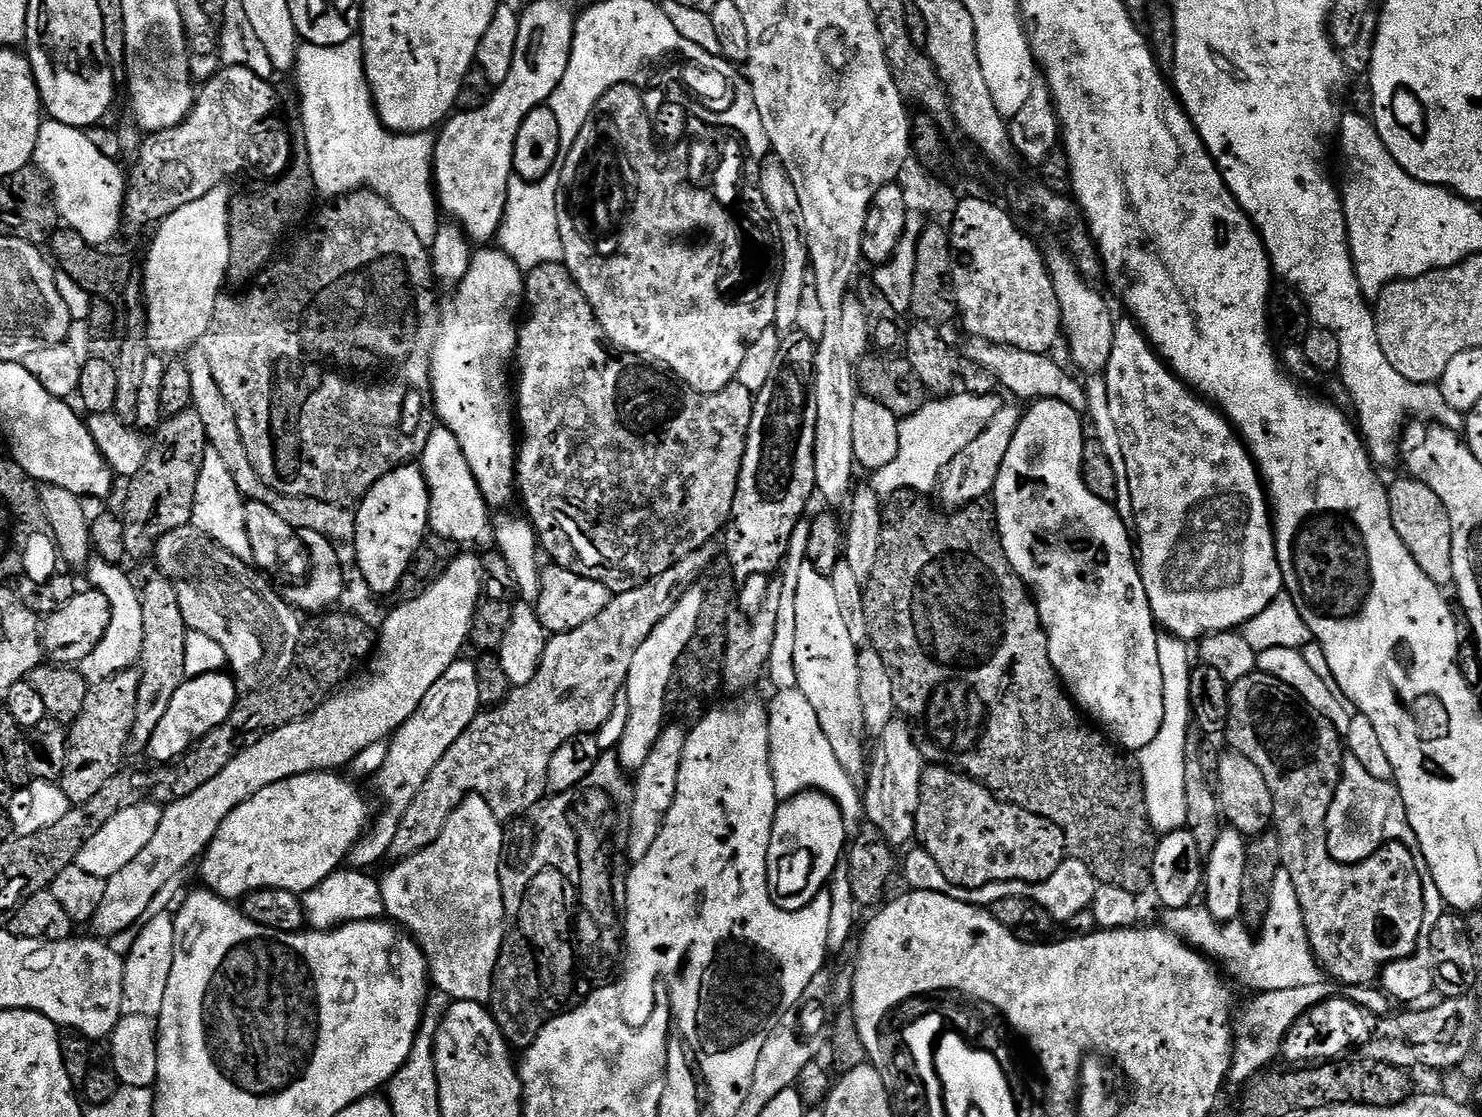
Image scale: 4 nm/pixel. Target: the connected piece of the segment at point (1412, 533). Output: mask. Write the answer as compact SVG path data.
M1403 479L1387 485L1394 530L1398 530L1398 538L1406 542L1406 550L1414 554L1414 562L1422 566L1422 572L1426 578L1430 578L1430 582L1441 586L1451 585L1454 581L1454 538L1450 530L1450 514L1442 498L1438 498L1438 494L1434 494L1426 482Z

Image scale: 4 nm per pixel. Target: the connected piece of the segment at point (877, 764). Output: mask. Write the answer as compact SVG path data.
M897 718L878 734L876 753L871 753L868 783L862 789L862 803L867 823L874 825L893 846L913 843L916 815L920 801L920 779L926 761L920 755L913 729L907 720Z

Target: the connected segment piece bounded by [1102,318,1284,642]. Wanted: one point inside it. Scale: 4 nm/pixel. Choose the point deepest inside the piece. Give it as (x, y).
(1206, 542)

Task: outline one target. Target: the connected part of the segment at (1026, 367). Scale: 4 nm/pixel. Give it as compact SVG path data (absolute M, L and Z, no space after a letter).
M977 336L965 339L963 359L970 362L978 362L978 366L986 366L993 372L994 378L998 378L1000 388L1003 391L1013 392L1015 399L1028 400L1057 400L1066 402L1078 413L1087 409L1087 394L1085 385L1076 381L1066 369L1060 364L1055 364L1051 355L1042 352L1027 352L1018 350L1014 346L995 344L989 340L983 340Z

